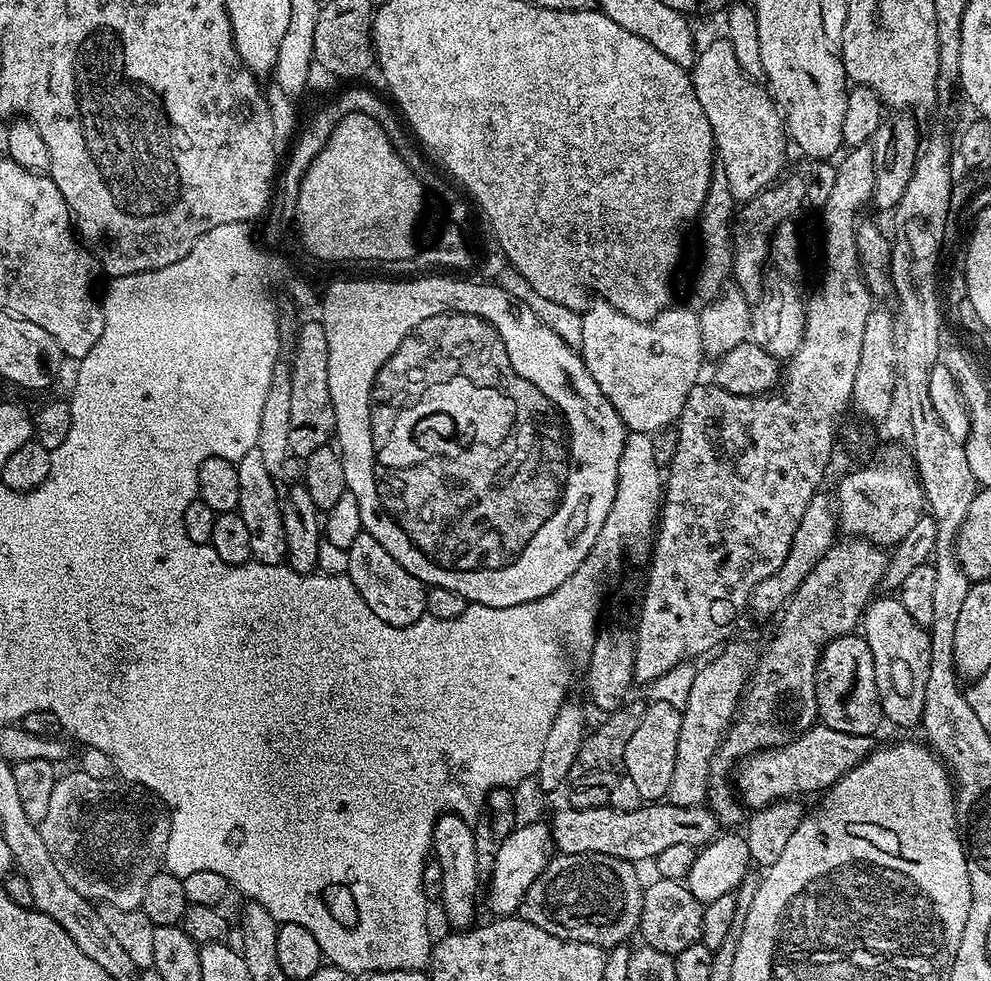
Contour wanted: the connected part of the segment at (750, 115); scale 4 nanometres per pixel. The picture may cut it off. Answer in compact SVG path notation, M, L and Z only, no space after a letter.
M726 38L712 40L699 49L690 75L694 94L698 94L710 122L719 163L727 167L732 195L747 202L761 191L762 185L771 185L781 175L784 151L790 148L783 115L775 99L740 68L734 46Z

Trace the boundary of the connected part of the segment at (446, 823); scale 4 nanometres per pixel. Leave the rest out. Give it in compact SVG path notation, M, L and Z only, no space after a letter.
M446 812L436 817L432 835L432 852L440 867L440 900L444 903L444 916L456 930L473 927L476 916L476 887L482 884L478 870L478 854L474 850L474 828L469 821L453 812Z

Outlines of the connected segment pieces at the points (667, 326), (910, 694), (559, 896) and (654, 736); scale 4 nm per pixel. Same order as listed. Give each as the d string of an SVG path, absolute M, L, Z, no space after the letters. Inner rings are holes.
M596 298L585 307L579 317L581 320L578 350L602 394L606 394L610 406L614 406L628 432L655 434L675 425L680 419L690 390L701 379L700 363L705 363L706 357L702 350L699 315L688 308L676 307L662 309L652 320L635 320L614 310L610 302Z
M877 595L865 608L862 635L874 658L874 674L878 682L878 698L883 719L900 728L919 725L924 719L926 674L930 674L930 632L906 611L895 595Z
M587 852L586 854L570 854L569 856L560 854L549 860L546 867L542 870L542 874L538 874L538 878L534 878L534 882L528 889L524 891L524 902L522 905L523 919L528 920L534 926L538 926L542 930L546 930L546 934L554 934L563 940L577 940L578 942L586 942L587 944L598 944L601 948L607 950L615 944L622 944L631 941L631 936L637 935L640 926L640 915L642 914L642 898L644 897L645 885L640 884L640 876L636 873L637 865L630 860L622 858L614 858L610 854L594 854Z
M656 700L649 703L642 714L642 722L638 722L638 730L630 737L630 743L626 746L626 754L622 761L623 771L634 782L638 794L642 794L645 802L660 802L665 799L670 790L670 777L674 775L674 754L678 752L678 730L680 729L681 709L676 708L668 700Z

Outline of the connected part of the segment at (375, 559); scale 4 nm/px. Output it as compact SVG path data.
M362 531L354 538L354 546L346 550L348 569L346 575L354 582L358 594L370 606L370 610L379 612L387 624L413 624L428 610L426 585L414 574L410 574L390 554L386 554L383 545L378 543L369 532Z

